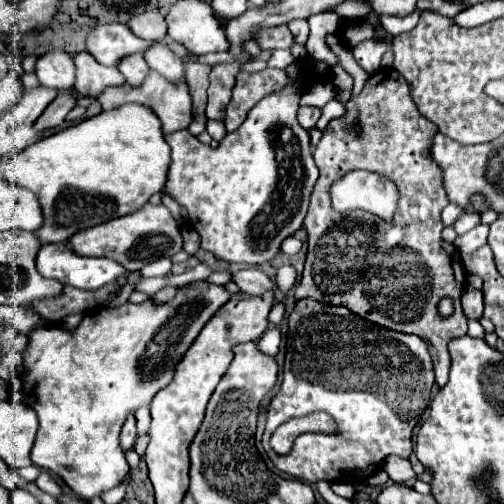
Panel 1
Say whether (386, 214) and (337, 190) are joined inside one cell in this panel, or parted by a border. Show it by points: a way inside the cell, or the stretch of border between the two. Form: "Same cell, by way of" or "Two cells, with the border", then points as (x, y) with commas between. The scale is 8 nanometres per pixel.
Same cell, by way of (365, 192)

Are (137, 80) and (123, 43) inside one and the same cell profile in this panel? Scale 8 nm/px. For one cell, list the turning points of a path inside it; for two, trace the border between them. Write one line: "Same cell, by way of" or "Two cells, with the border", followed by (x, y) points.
Two cells, with the border (117, 67), (118, 65), (120, 65), (120, 61), (124, 61), (125, 58), (132, 57), (133, 54), (144, 54)

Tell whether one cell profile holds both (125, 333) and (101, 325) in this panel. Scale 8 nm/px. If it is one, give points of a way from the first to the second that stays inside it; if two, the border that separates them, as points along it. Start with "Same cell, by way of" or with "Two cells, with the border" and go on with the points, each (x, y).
Same cell, by way of (114, 338)

